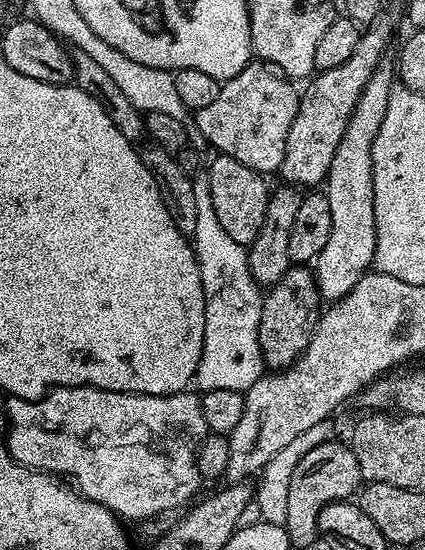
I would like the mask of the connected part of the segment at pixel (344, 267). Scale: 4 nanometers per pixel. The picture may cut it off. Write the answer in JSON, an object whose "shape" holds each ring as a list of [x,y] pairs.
{"shape":[[[381,64],[374,76],[370,76],[370,84],[366,84],[362,96],[358,96],[358,104],[350,116],[350,124],[346,124],[346,132],[342,132],[342,144],[338,144],[334,160],[330,160],[330,172],[326,179],[332,221],[330,240],[326,240],[326,248],[322,248],[314,263],[318,292],[321,299],[328,304],[344,298],[346,292],[350,292],[350,288],[354,288],[354,284],[358,284],[358,280],[362,280],[362,276],[369,273],[374,260],[376,225],[372,145],[374,136],[378,136],[378,128],[382,126],[382,119],[386,116],[386,103],[390,100],[393,88],[393,67],[391,70],[388,64]]]}

